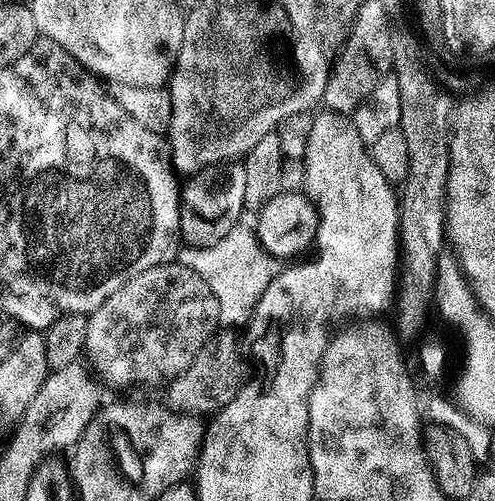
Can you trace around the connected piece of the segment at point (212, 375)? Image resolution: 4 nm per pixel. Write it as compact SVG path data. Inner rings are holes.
M219 330L211 337L211 340L189 362L189 366L176 380L166 385L166 403L170 407L181 411L190 412L200 418L210 417L233 402L233 398L239 393L245 381L248 379L249 371L243 365L239 357L239 344L231 330Z

